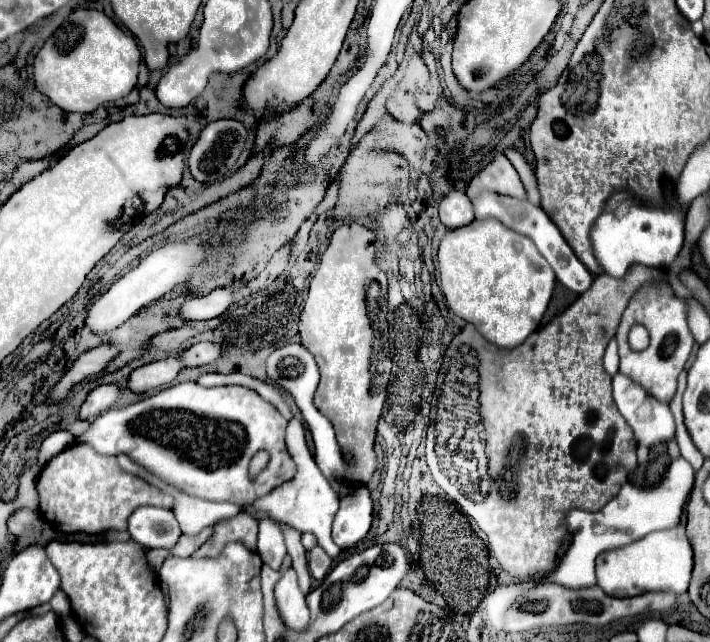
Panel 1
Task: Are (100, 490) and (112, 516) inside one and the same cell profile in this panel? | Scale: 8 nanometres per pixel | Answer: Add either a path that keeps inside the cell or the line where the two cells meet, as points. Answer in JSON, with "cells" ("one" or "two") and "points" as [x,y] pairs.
{"cells":"one","points":[[111,516]]}

